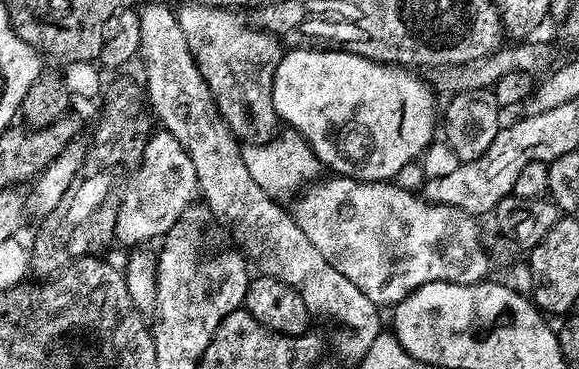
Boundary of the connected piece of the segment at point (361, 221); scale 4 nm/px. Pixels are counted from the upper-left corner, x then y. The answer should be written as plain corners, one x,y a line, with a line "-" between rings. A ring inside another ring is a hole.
330,177
308,185
294,199
295,223
305,236
309,236
321,256
325,256
341,276
357,284
376,306
394,307
426,282
481,282
490,275
487,273
491,270
491,262
475,223
478,221
472,215
452,206
432,204
418,193
410,194
390,181
360,182
358,178

